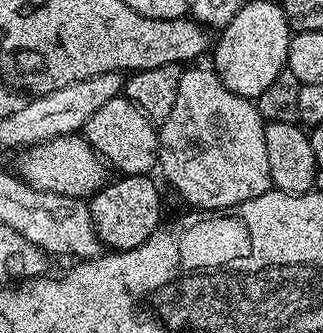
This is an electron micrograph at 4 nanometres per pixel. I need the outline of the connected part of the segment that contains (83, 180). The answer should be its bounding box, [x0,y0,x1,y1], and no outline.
[17,134,109,199]

